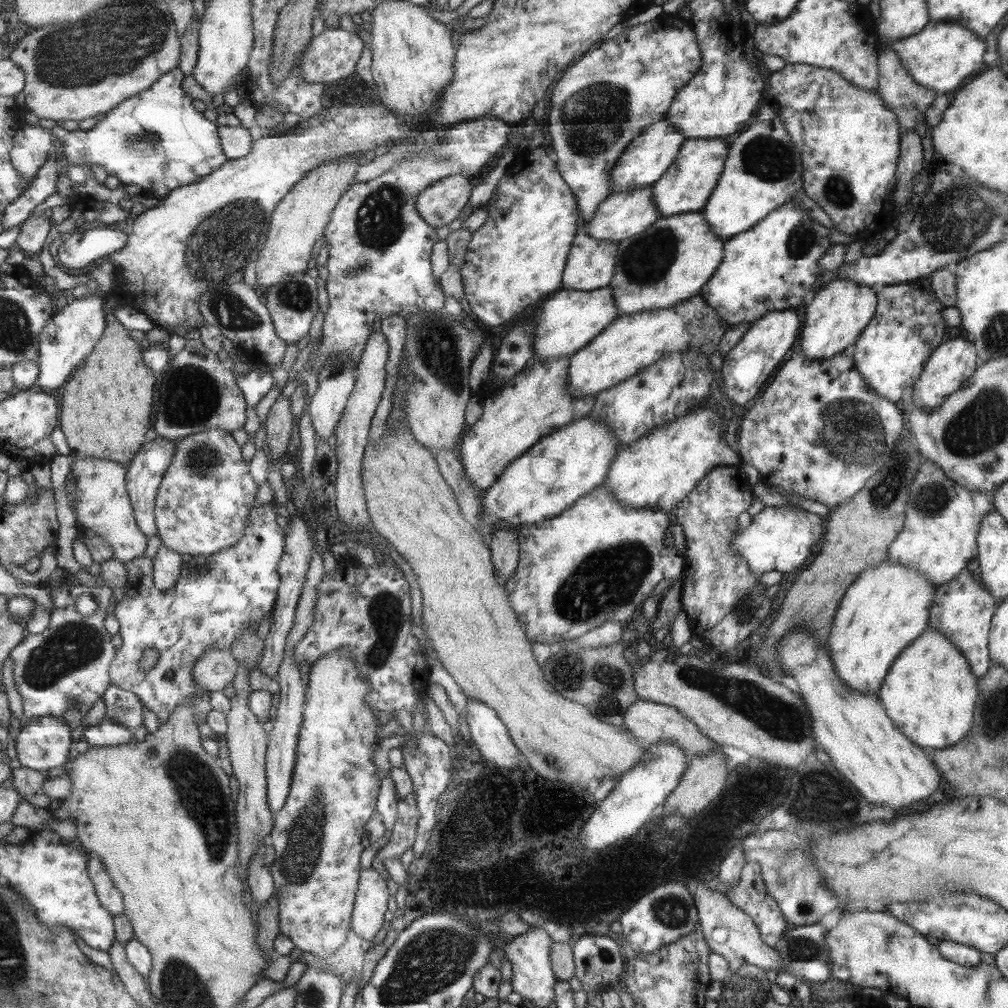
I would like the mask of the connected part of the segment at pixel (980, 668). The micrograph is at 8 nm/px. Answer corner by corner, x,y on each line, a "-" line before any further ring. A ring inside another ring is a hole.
969,572
963,576
956,576
940,588
935,597
931,610
931,623
929,629
941,631
966,657
974,675
981,677
986,674
991,665
989,655
990,622
997,610
994,598
989,596
987,589
983,590
-
975,588
975,590
971,590

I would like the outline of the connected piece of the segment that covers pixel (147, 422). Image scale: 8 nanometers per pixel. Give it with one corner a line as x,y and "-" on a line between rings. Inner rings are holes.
109,311
106,317
108,325
105,334
93,354
86,358
63,389
60,428
70,447
70,456
74,459
105,459
129,468
146,443
152,423
151,404
155,382
159,382
161,377
146,365
143,356
146,346
131,338
130,331
117,320
113,311

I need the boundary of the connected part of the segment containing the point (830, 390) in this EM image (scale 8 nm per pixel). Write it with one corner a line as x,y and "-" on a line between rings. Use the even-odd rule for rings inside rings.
849,350
838,352
837,355
826,359
808,359
807,356
801,352
791,353
782,365
780,365
779,372
775,373
771,384
763,390
763,394
754,399
753,405
748,412
743,415
743,420
739,424
739,436
737,436
737,452
742,464
752,466
758,474
759,481
765,486
777,487
786,494
797,494
804,499
814,500
819,504
824,504
826,507
832,509
851,499
854,495
862,491
871,475
877,474
883,468
883,457
887,456
893,444
897,442
898,436
901,434
901,414
895,408
895,404
891,404
890,400
879,396
878,393
866,383
862,374
854,364
854,358
851,356

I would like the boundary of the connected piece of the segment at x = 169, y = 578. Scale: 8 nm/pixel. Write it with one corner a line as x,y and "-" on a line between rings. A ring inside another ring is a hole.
162,543
154,557
154,581
161,591
171,591
180,582
183,556

